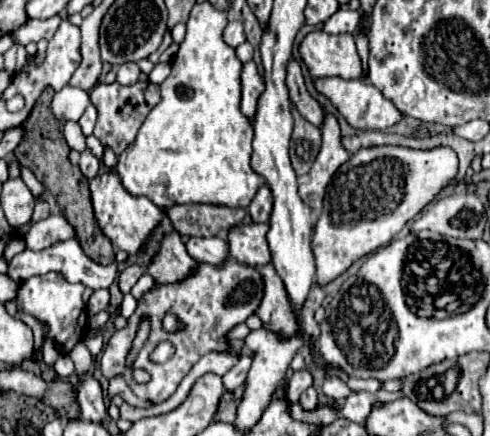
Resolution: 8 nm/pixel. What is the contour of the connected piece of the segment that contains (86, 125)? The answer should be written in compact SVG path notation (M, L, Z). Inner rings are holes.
M90 104L90 106L86 108L86 112L82 114L82 118L78 120L78 124L80 124L84 136L90 136L90 134L92 134L94 124L96 124L96 118L98 118L98 112L96 112L96 108Z

